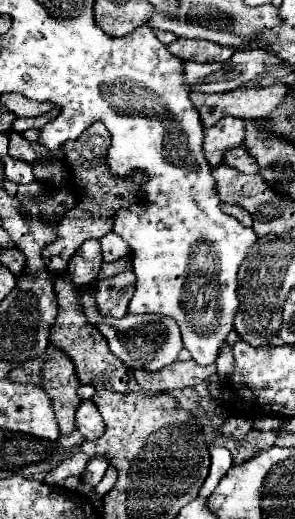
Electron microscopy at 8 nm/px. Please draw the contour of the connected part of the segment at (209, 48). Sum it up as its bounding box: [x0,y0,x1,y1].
[168,38,234,62]

